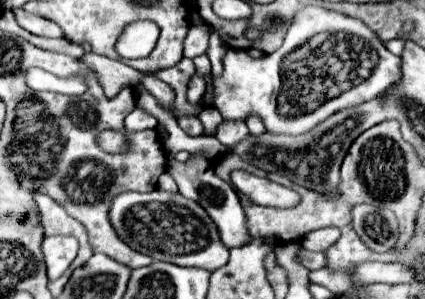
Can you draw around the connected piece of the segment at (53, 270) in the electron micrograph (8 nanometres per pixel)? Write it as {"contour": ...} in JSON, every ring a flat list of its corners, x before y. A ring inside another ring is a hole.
{"contour":[[46,237,42,243,42,253,44,261,48,267,48,279,54,281,58,279,74,261,78,253,78,241,74,237]]}

